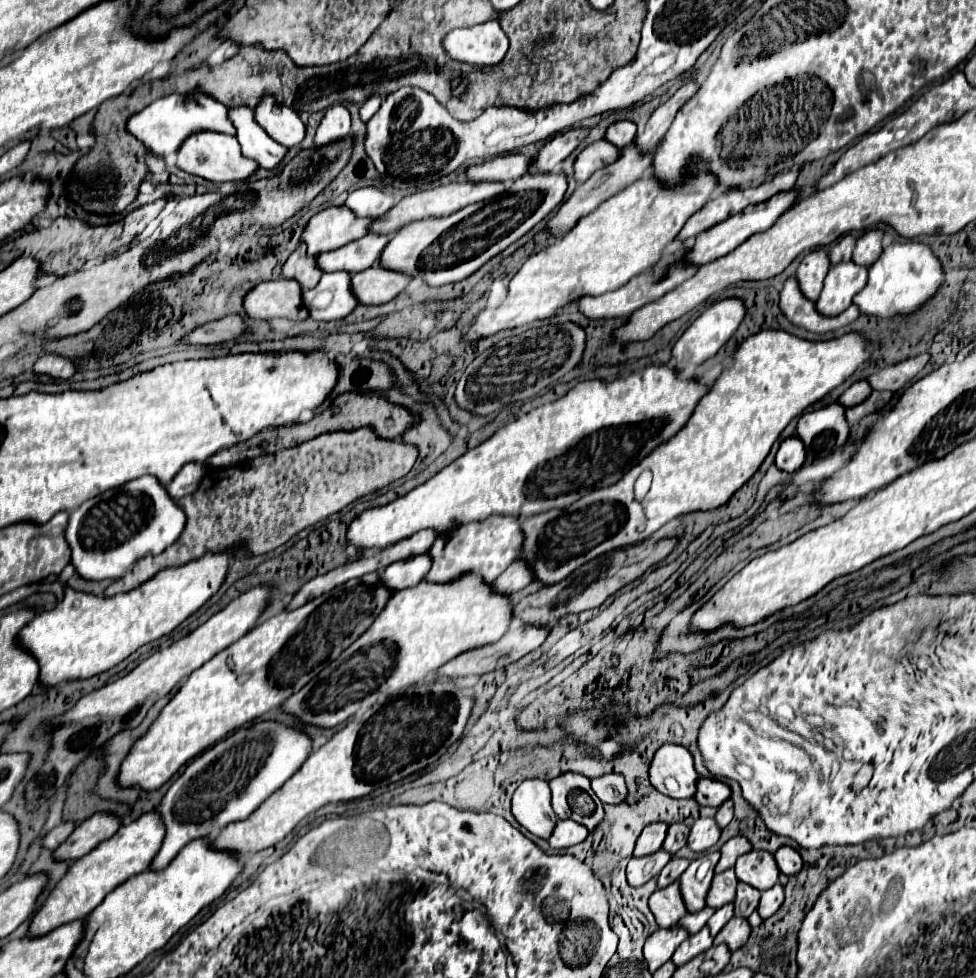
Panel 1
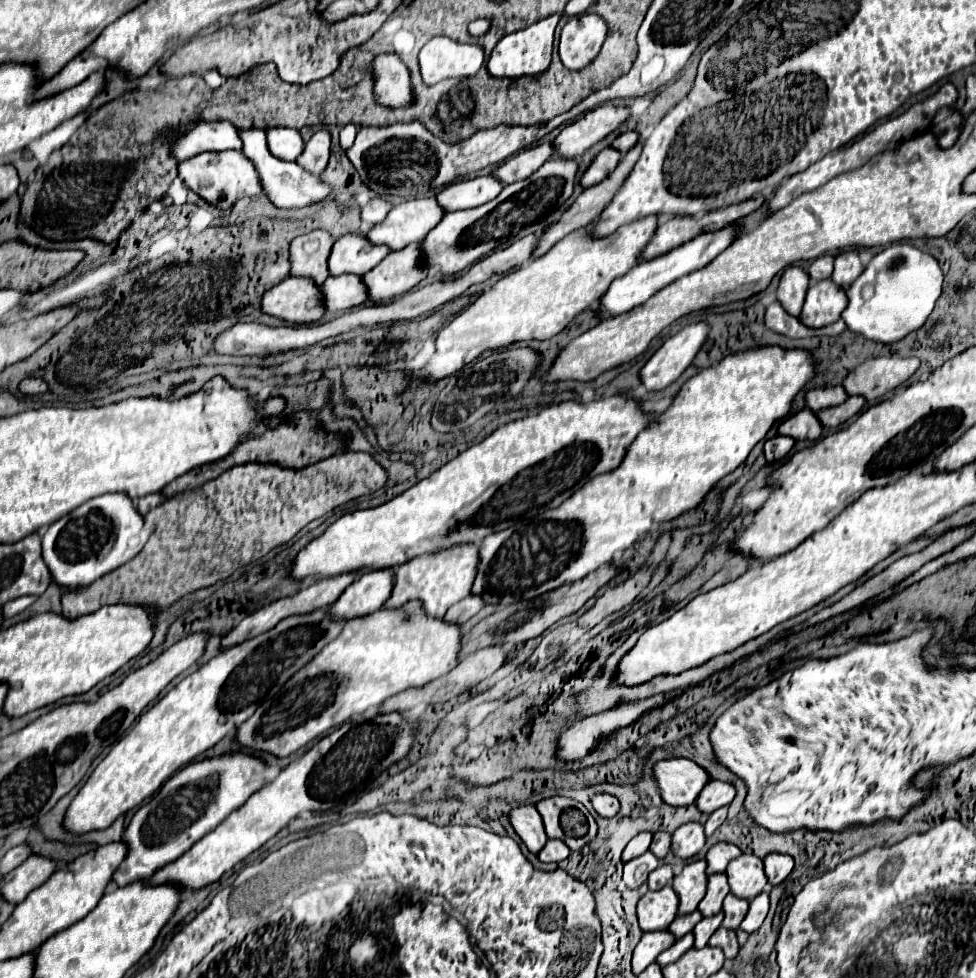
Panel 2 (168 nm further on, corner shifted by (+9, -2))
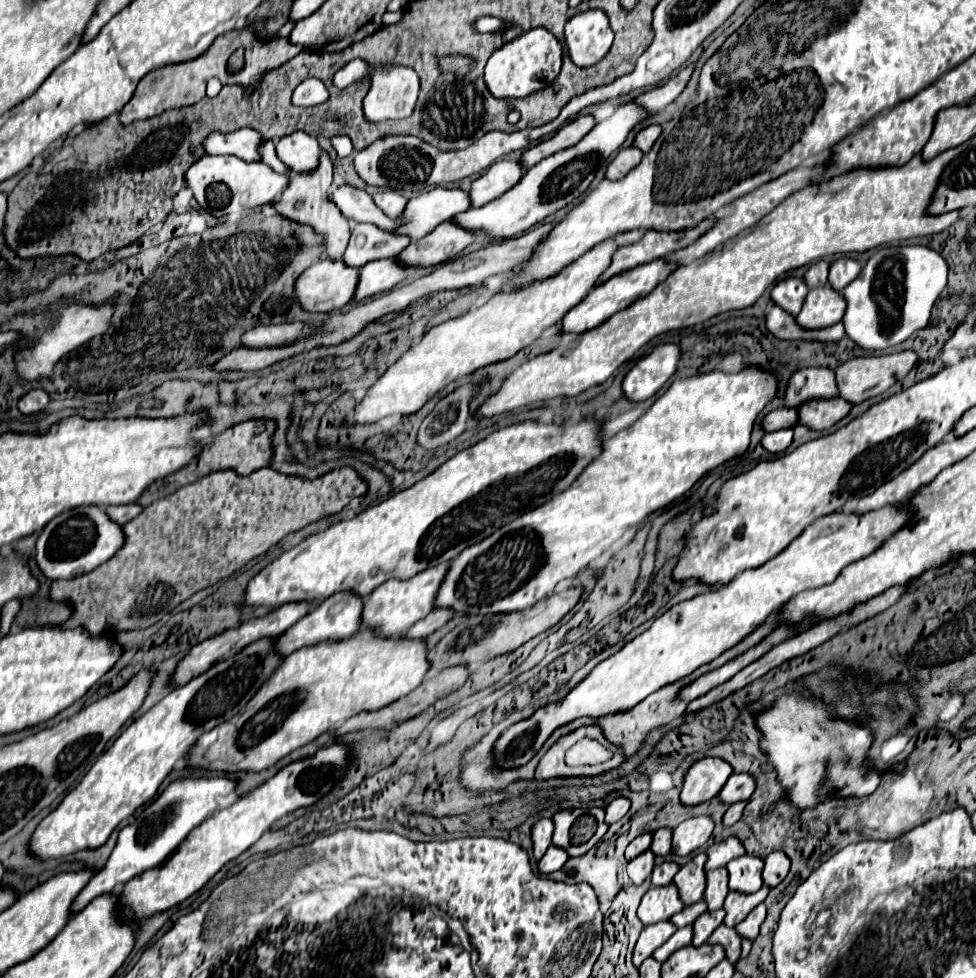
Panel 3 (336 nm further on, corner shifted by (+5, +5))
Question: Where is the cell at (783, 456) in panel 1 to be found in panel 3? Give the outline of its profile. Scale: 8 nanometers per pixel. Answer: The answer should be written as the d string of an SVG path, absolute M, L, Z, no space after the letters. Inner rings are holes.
M782 429L774 433L766 433L762 437L762 447L770 453L780 453L792 443L792 429Z

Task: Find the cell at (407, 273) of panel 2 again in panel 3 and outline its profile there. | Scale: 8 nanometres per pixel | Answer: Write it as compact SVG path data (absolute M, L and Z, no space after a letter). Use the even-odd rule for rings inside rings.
M444 221L426 237L412 241L404 253L398 255L398 261L404 261L404 265L410 265L410 269L434 267L458 257L474 241L474 231L468 231L454 221Z

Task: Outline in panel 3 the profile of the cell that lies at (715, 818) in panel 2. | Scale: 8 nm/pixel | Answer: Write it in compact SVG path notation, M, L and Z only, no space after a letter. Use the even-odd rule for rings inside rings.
M734 803L728 811L726 811L726 815L724 815L724 825L726 827L730 827L730 825L734 825L740 817L742 817L742 811L744 811L744 805L746 803Z

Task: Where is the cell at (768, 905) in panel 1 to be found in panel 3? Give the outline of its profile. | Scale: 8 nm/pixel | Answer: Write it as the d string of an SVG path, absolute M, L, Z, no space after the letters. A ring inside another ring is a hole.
M762 903L762 905L758 905L756 909L752 909L742 923L736 925L738 935L740 935L740 937L746 937L746 939L750 939L750 941L754 941L754 939L758 937L758 931L760 931L760 925L762 925L764 917L766 917L766 905Z

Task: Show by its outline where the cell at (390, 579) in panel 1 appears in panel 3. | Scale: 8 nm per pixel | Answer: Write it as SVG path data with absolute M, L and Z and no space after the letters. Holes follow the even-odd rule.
M336 593L322 601L316 609L308 611L296 625L286 629L282 635L276 639L276 653L294 653L296 649L308 647L308 645L318 645L320 641L344 641L352 637L360 625L360 615L362 615L362 599L354 593Z

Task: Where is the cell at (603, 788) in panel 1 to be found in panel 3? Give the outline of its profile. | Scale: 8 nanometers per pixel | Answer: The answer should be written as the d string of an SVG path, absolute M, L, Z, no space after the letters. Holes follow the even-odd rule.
M624 797L614 799L614 801L606 807L606 823L612 825L612 823L620 821L620 819L628 813L628 809L630 809L630 801L628 801L628 799L624 799Z

